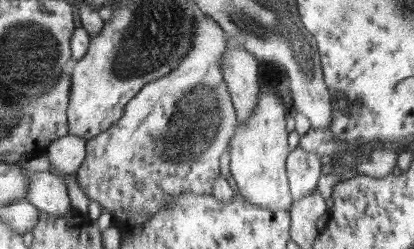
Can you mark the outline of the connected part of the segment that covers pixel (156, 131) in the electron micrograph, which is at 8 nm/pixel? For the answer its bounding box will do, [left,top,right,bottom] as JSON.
[76,16,237,233]

